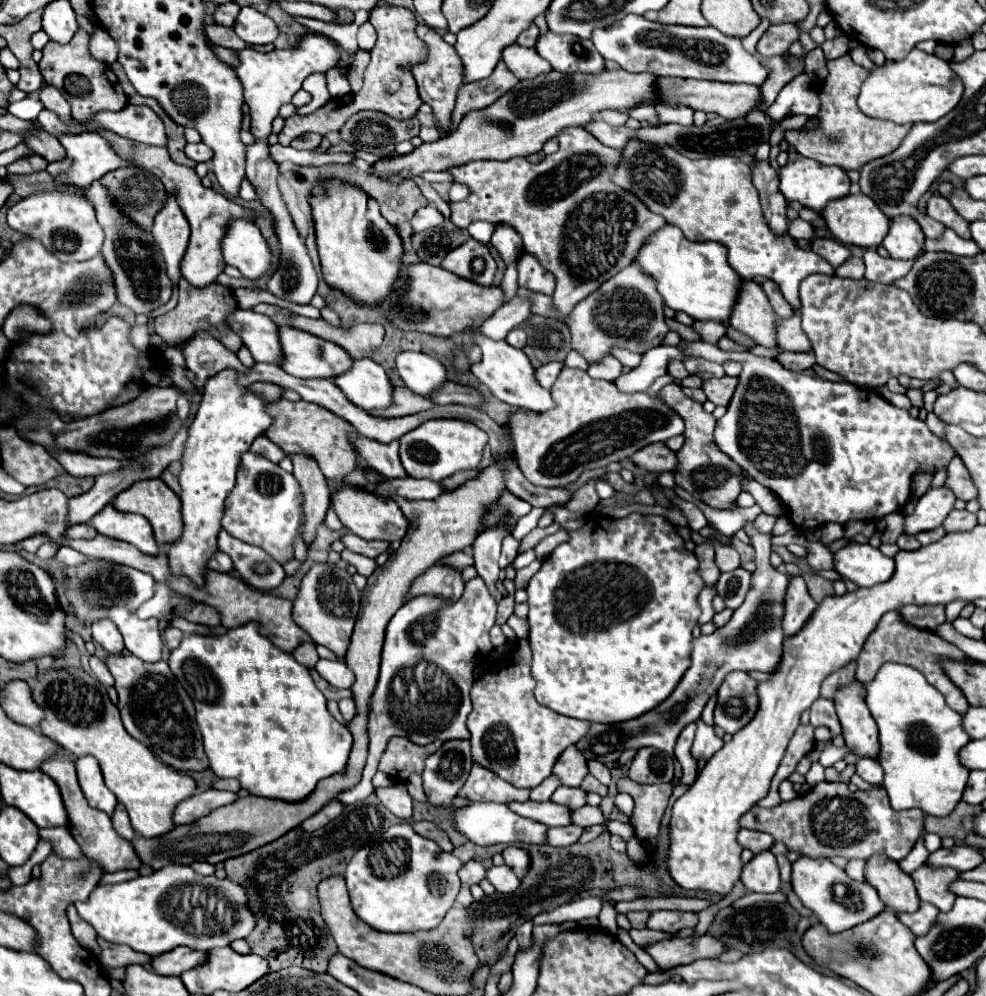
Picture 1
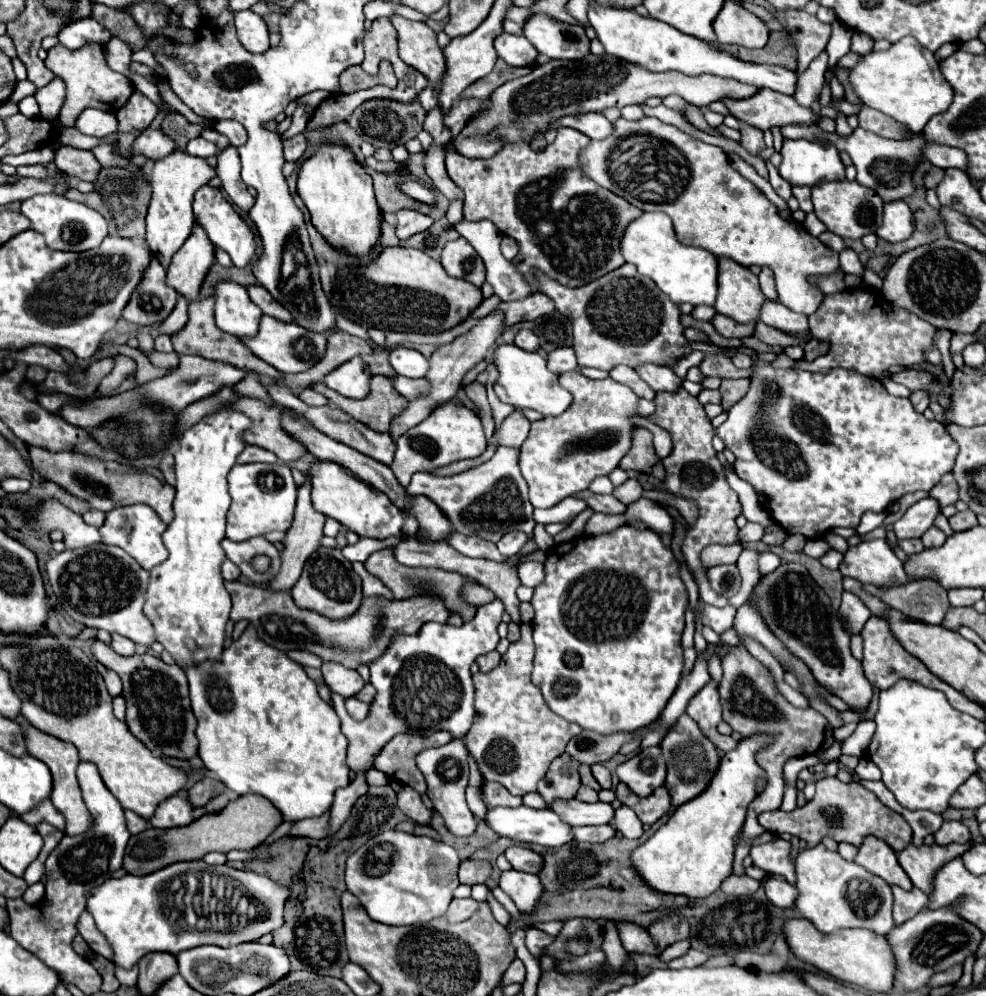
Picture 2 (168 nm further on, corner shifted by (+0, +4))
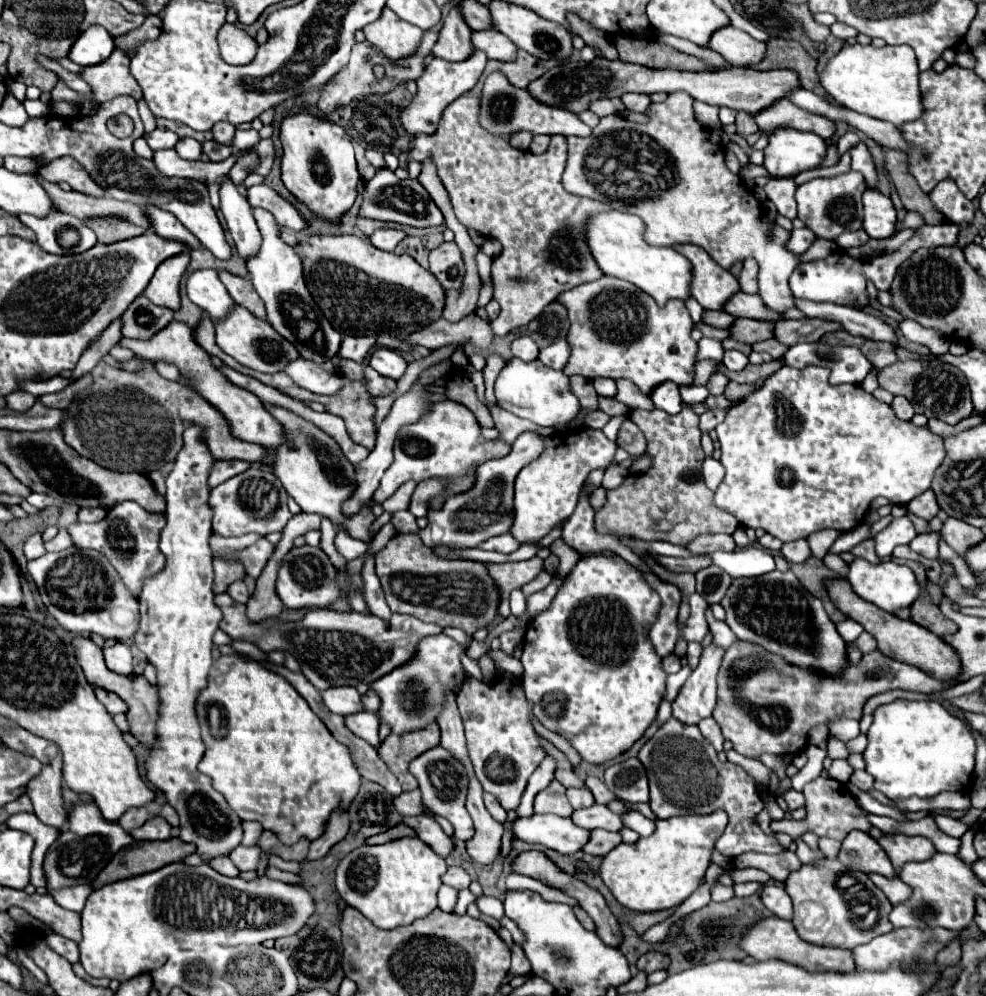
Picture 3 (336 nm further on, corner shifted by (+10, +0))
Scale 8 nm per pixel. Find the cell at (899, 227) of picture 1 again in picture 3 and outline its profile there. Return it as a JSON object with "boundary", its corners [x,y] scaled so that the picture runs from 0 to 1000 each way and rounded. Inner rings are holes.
{"boundary":[[[880,189],[874,195],[876,205],[876,223],[874,229],[882,239],[903,239],[909,229],[909,211],[905,207],[905,201],[897,195],[892,195],[886,189]]]}

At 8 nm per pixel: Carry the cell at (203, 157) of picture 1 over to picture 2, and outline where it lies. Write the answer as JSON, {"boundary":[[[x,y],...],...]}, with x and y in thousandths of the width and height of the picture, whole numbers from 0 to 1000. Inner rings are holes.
{"boundary":[[[197,139],[197,141],[193,141],[193,143],[191,143],[191,147],[189,147],[189,153],[191,153],[191,155],[195,155],[195,157],[213,159],[213,157],[221,155],[221,149],[219,149],[215,143],[207,141],[207,139]]]}

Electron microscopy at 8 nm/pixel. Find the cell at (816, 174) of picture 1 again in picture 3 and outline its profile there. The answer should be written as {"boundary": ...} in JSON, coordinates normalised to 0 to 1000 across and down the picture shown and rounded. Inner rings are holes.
{"boundary":[[[789,129],[781,133],[779,147],[775,149],[775,169],[787,179],[803,179],[815,171],[826,171],[838,157],[838,143],[824,133],[811,133],[805,129]]]}

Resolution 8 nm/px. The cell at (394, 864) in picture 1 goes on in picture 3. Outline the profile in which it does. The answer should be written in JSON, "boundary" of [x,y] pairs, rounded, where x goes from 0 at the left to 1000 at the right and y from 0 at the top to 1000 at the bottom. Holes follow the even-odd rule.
{"boundary":[[[406,841],[387,849],[365,849],[357,853],[351,861],[345,863],[341,871],[341,892],[353,910],[365,914],[383,932],[398,934],[434,920],[442,912],[442,896],[448,890],[446,880],[452,876],[452,871],[452,865],[444,857],[440,857],[436,849],[426,841]]]}

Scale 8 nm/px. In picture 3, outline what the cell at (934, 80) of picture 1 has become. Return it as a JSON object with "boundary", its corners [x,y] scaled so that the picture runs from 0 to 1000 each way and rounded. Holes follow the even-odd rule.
{"boundary":[[[860,44],[848,56],[844,56],[832,78],[836,90],[854,106],[905,122],[913,127],[935,116],[935,94],[931,90],[931,64],[923,46],[874,46]]]}

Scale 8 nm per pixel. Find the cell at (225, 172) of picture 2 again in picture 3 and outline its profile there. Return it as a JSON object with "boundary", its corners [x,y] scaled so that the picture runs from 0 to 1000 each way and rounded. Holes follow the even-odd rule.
{"boundary":[[[233,181],[225,183],[223,189],[223,211],[229,219],[231,231],[235,235],[237,247],[241,251],[241,255],[245,257],[245,261],[254,261],[254,257],[262,255],[264,249],[264,233],[260,227],[260,221],[256,217],[256,209],[254,205],[239,193],[237,185]]]}

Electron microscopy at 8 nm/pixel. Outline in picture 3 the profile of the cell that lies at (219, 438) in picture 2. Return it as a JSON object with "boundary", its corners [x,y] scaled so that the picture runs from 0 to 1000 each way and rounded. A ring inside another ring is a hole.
{"boundary":[[[195,428],[187,434],[187,450],[183,452],[176,472],[168,480],[168,528],[162,538],[162,552],[168,558],[168,570],[146,582],[146,590],[142,596],[142,629],[136,637],[136,645],[140,653],[148,659],[148,663],[158,671],[158,691],[162,697],[162,719],[158,725],[158,745],[152,749],[152,757],[148,763],[148,781],[152,787],[166,795],[168,805],[181,815],[183,819],[183,839],[187,845],[199,849],[199,857],[213,865],[223,859],[233,859],[237,851],[243,849],[245,843],[245,823],[241,817],[231,809],[225,797],[221,797],[213,783],[201,775],[201,765],[207,759],[207,747],[203,743],[203,727],[199,721],[199,703],[201,695],[209,691],[209,681],[215,669],[215,637],[225,622],[225,614],[217,606],[217,574],[215,574],[215,554],[211,548],[211,540],[215,536],[215,514],[211,508],[211,476],[217,466],[217,460],[209,446],[203,442],[203,428]]]}

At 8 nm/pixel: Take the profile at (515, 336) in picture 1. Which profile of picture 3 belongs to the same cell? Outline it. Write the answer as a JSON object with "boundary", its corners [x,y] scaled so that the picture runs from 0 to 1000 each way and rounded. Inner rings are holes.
{"boundary":[[[527,337],[525,341],[519,343],[519,353],[523,359],[531,361],[531,363],[540,363],[546,359],[546,347],[542,345],[542,341],[538,341],[535,337]]]}

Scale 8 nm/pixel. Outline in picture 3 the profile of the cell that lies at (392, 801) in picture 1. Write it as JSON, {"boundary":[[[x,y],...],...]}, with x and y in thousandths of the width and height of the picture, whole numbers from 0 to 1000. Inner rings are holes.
{"boundary":[[[412,819],[410,827],[414,827],[416,831],[420,831],[422,839],[426,843],[430,843],[444,859],[452,861],[458,853],[460,853],[460,845],[456,839],[452,839],[446,831],[446,827],[434,819]]]}

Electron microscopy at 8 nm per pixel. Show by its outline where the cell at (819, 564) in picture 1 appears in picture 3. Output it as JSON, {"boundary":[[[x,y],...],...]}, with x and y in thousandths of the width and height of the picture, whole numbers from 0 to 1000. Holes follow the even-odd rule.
{"boundary":[[[838,556],[838,560],[836,560],[836,566],[842,570],[842,572],[846,572],[850,578],[858,578],[858,574],[860,574],[860,566],[850,558],[850,556]]]}

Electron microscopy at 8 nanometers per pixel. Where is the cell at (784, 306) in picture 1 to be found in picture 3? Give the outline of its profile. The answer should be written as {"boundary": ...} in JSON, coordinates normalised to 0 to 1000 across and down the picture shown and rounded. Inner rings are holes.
{"boundary":[[[761,259],[755,261],[755,269],[748,277],[751,283],[751,291],[757,295],[769,295],[769,265]]]}

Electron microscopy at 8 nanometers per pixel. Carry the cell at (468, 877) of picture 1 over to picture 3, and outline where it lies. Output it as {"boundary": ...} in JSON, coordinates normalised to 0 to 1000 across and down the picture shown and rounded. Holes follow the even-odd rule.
{"boundary":[[[456,869],[456,871],[452,873],[452,878],[448,880],[448,886],[454,888],[454,890],[458,890],[458,892],[462,892],[462,894],[469,894],[469,892],[475,892],[475,890],[477,890],[479,882],[477,882],[477,878],[475,878],[471,871]]]}

